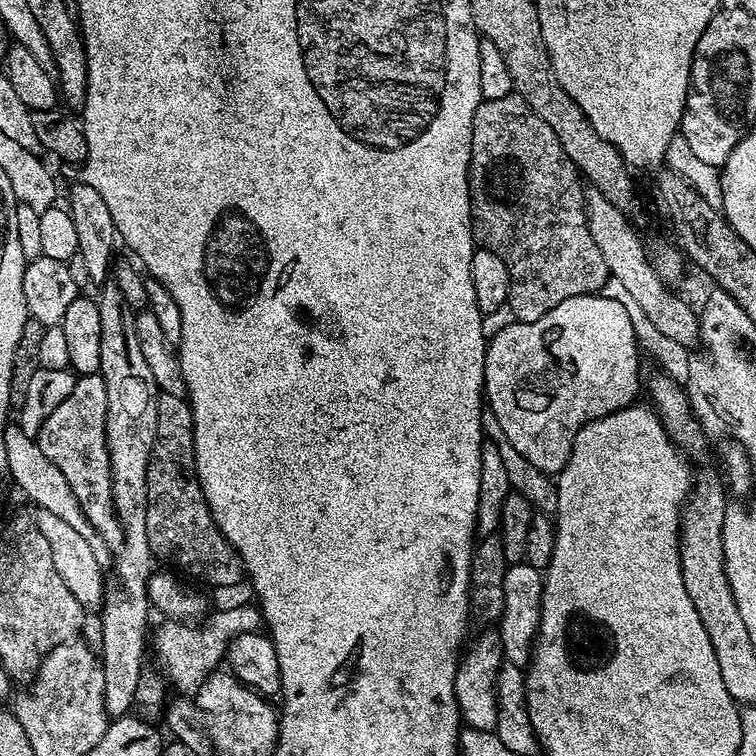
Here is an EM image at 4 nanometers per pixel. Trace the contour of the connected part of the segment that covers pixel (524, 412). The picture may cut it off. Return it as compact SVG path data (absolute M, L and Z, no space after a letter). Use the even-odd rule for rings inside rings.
M608 295L566 298L566 302L558 302L554 310L542 314L538 322L514 323L487 341L484 350L484 400L492 407L495 427L506 434L506 442L510 442L522 458L530 458L532 465L543 472L559 474L570 458L578 430L629 407L637 399L636 391L639 388L641 391L642 349L636 343L633 313L628 312L629 305L623 299L615 300Z

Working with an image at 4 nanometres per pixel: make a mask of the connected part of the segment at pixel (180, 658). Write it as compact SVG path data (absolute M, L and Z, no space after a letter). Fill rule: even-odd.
M246 604L235 610L216 610L216 626L194 626L192 622L173 618L162 620L162 624L152 634L156 652L166 660L169 676L175 686L184 694L194 694L200 688L206 677L211 676L223 663L232 637L244 632L255 632L263 623L263 617L257 605Z

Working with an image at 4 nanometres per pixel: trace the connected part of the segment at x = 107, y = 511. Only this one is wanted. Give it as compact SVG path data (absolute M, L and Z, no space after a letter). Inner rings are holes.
M100 375L77 379L70 398L54 409L40 427L38 443L42 454L58 466L62 478L70 486L86 522L102 537L109 549L115 550L124 541L124 527L112 505L112 463L106 442L106 382Z

